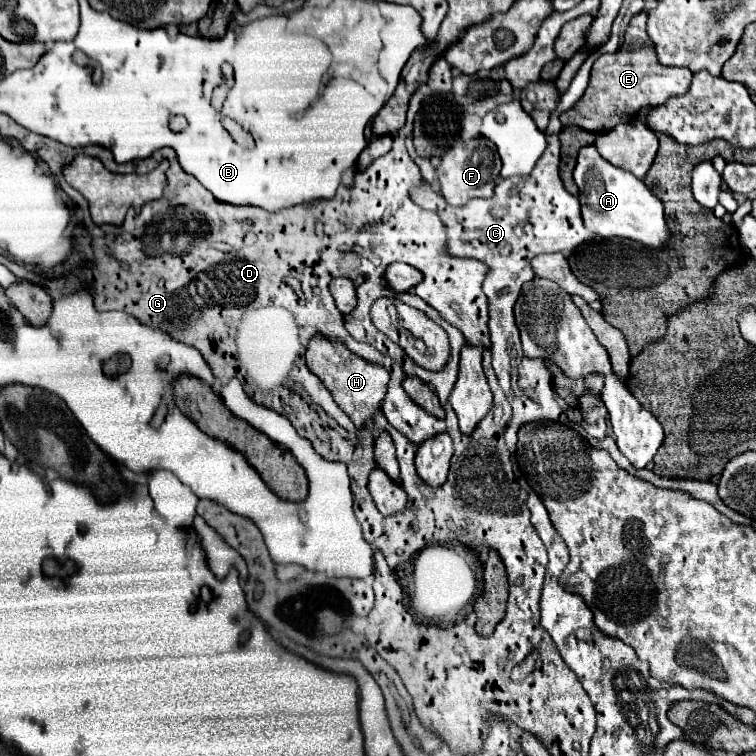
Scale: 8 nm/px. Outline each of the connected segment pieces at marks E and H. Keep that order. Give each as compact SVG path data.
M642 10L632 16L622 46L614 54L602 54L594 62L584 96L576 106L560 114L560 122L562 126L578 126L594 134L604 134L620 122L632 122L640 108L658 106L670 94L686 94L690 82L692 72L688 68L668 68L658 62L654 44L646 34L646 12Z
M322 336L312 338L312 342L308 344L306 364L324 382L336 404L350 416L356 428L364 428L364 424L372 420L374 414L382 408L388 386L388 372L382 366L362 360L360 356L350 352L344 344L330 342Z

